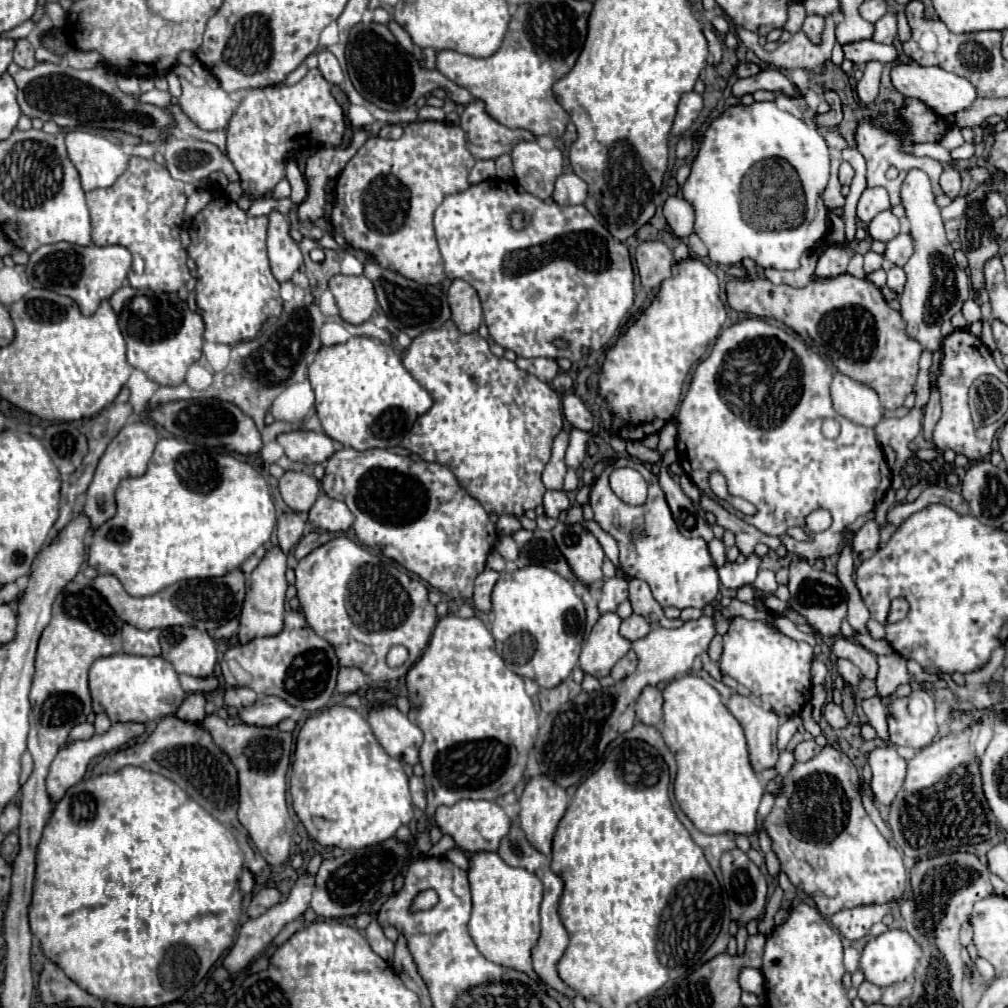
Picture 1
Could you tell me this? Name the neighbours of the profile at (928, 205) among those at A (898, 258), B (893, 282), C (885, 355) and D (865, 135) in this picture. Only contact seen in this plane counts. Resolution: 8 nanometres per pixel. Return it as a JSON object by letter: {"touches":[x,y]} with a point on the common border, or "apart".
{"A":{"touches":[912,249]},"B":{"touches":[905,280]},"C":{"touches":[908,333]},"D":{"touches":[928,177]}}

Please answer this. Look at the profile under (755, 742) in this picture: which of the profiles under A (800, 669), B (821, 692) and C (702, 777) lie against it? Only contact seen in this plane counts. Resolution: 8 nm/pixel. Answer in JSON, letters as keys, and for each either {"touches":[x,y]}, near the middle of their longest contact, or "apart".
{"A":{"touches":[775,712]},"B":"apart","C":{"touches":[744,735]}}

